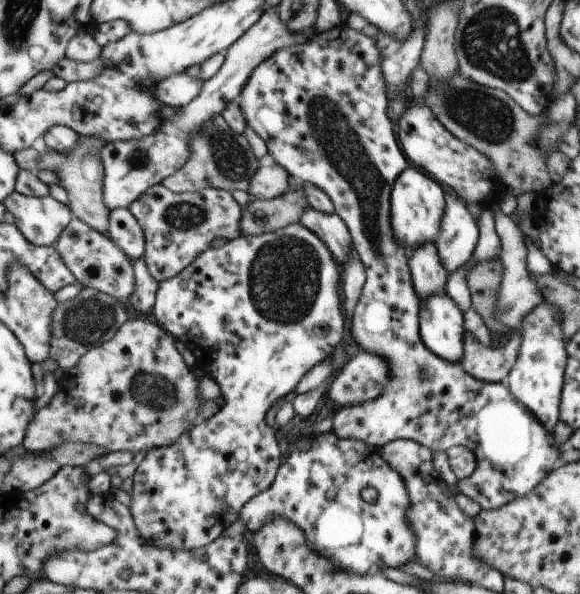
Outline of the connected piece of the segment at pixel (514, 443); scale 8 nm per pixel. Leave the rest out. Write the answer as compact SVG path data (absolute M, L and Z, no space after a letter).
M340 23L328 31L314 33L304 45L278 49L254 68L238 102L247 125L264 140L273 160L291 177L315 185L332 200L335 213L348 227L353 247L365 269L366 279L350 331L362 351L374 353L388 363L390 381L376 399L348 405L336 412L333 432L342 439L364 441L379 449L397 439L417 441L433 452L464 445L474 453L476 469L470 477L458 481L459 493L476 501L482 510L496 509L518 497L526 497L526 493L559 464L560 452L553 433L542 427L528 408L512 397L505 383L490 383L472 377L461 363L448 363L434 355L420 337L420 303L412 287L410 252L396 241L390 225L391 189L398 175L408 169L409 161L398 146L392 120L387 114L389 100L376 39Z

